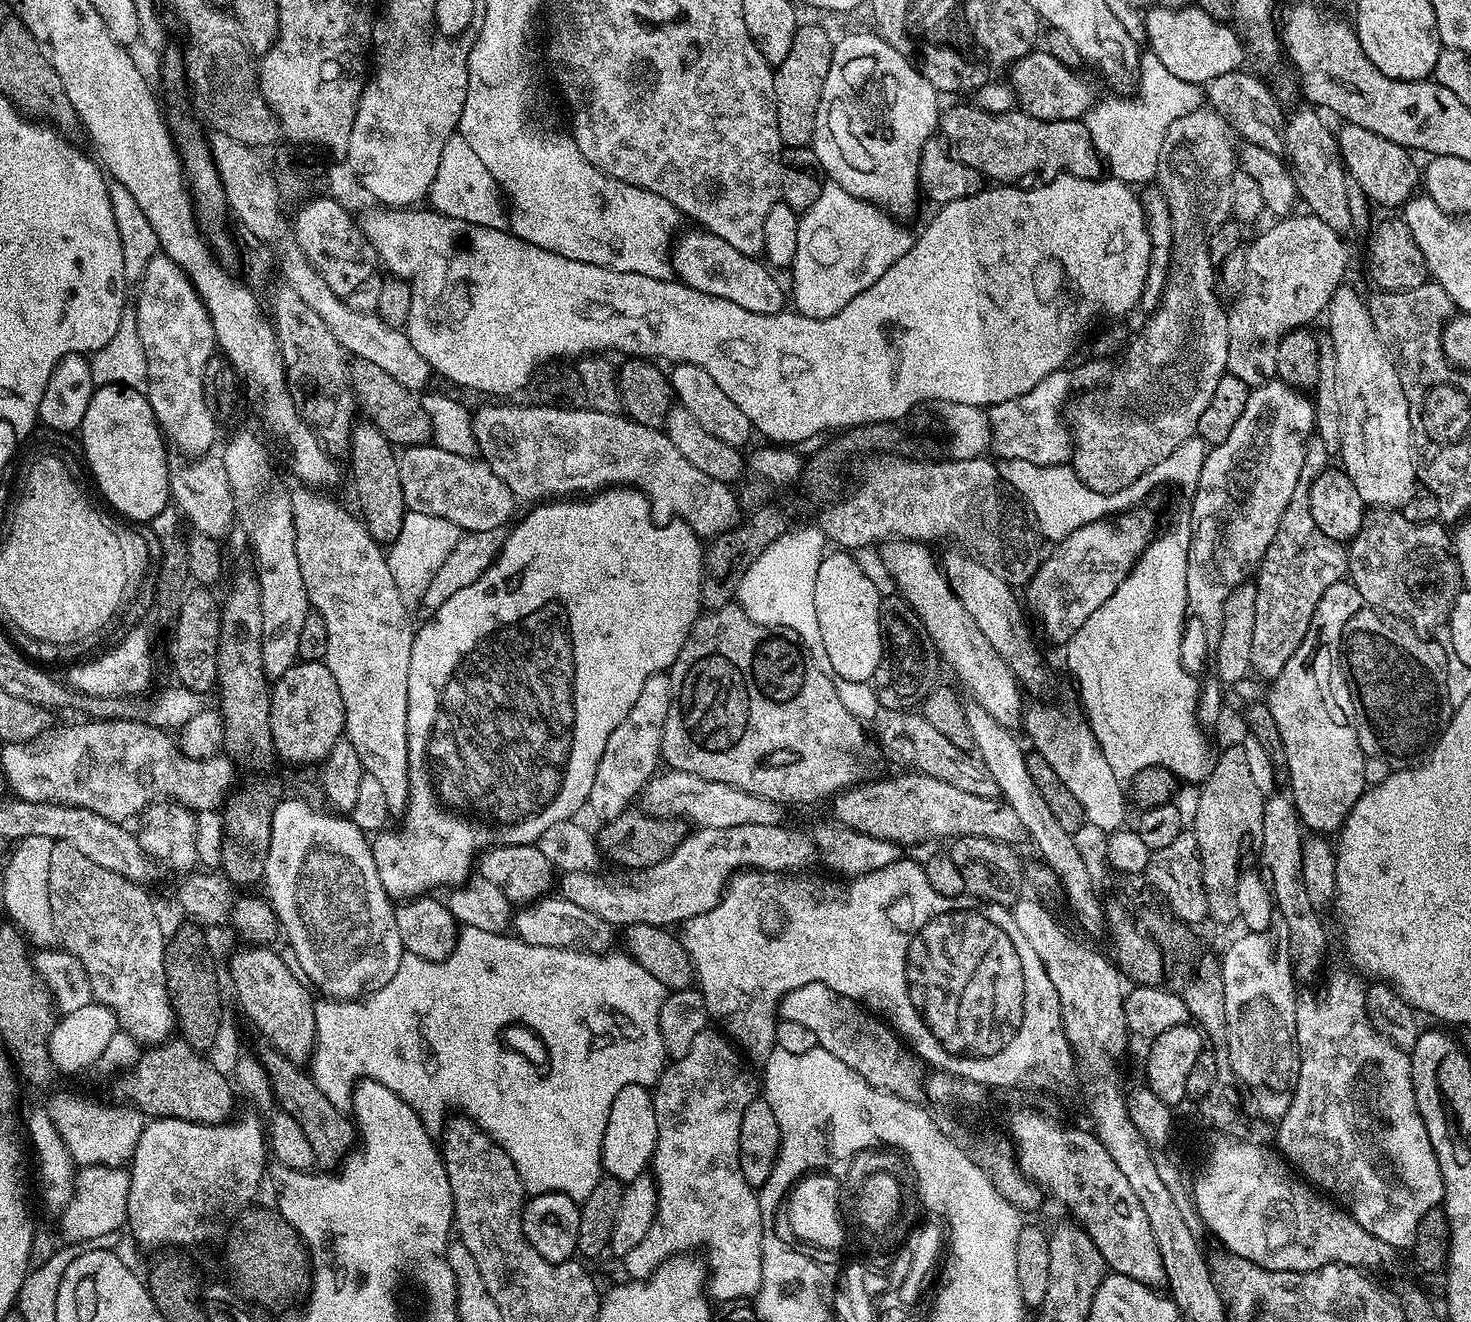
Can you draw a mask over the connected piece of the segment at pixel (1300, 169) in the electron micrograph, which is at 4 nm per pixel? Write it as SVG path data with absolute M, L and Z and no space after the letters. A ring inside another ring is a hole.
M1303 106L1287 117L1282 133L1287 163L1296 177L1296 190L1301 201L1308 203L1307 211L1322 218L1335 232L1347 233L1352 224L1352 204L1348 201L1350 177L1340 153L1340 142L1335 131L1324 125L1319 111Z

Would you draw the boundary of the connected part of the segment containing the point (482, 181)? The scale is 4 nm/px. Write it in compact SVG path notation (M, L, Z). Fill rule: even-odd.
M459 134L451 136L446 146L442 146L438 174L434 174L434 182L428 190L427 199L435 211L450 218L458 218L462 222L470 222L478 226L508 228L505 197L494 182L490 170L486 170L486 165L478 159L478 154L474 154L474 149L466 143L466 138L462 138Z

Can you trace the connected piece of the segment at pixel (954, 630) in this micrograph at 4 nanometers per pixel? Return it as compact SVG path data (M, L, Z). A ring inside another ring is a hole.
M892 538L879 551L881 550L880 556L884 559L885 566L892 571L892 576L900 587L899 595L919 616L924 633L931 638L937 651L942 653L943 659L945 656L956 670L957 678L972 694L971 699L980 704L982 710L990 713L997 722L1002 722L1002 726L1013 730L1019 729L1026 700L1014 670L1010 664L1002 660L998 651L991 648L985 635L975 625L974 618L966 612L966 608L951 588L941 571L937 557L932 557L932 552L928 548L931 547L927 543L917 539Z

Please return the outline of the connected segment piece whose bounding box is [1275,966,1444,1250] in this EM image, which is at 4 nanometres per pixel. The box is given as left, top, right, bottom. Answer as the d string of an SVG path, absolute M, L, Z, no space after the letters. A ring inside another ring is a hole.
M1351 967L1336 968L1328 976L1324 984L1324 1000L1296 1001L1296 1051L1300 1053L1300 1069L1296 1075L1296 1089L1292 1092L1292 1101L1286 1114L1278 1121L1280 1129L1276 1132L1275 1143L1278 1151L1289 1165L1307 1183L1315 1186L1321 1193L1327 1194L1333 1201L1339 1202L1374 1238L1382 1238L1392 1248L1397 1250L1411 1249L1415 1242L1415 1234L1419 1223L1428 1210L1441 1207L1444 1203L1444 1183L1438 1158L1434 1154L1434 1146L1430 1134L1426 1134L1426 1122L1422 1122L1422 1114L1418 1110L1418 1102L1414 1098L1414 1082L1412 1081L1412 1057L1403 1052L1394 1042L1390 1042L1372 1025L1366 1010L1366 980L1361 973Z

